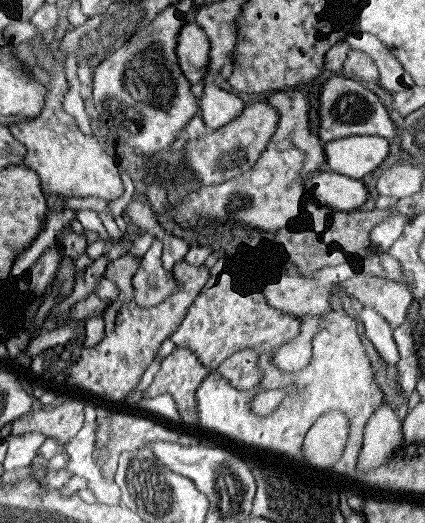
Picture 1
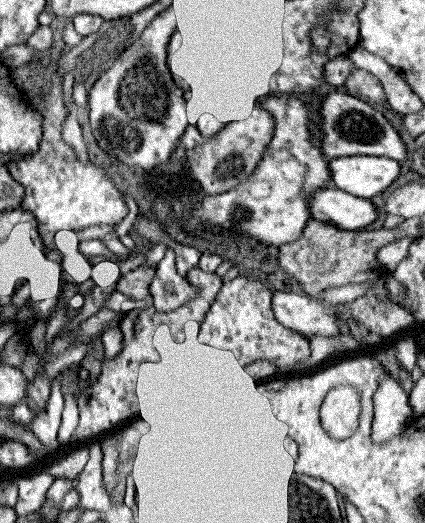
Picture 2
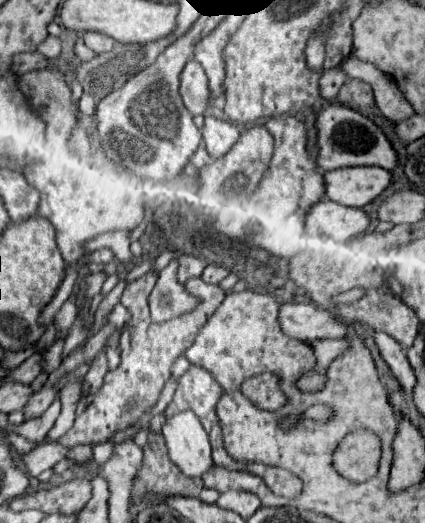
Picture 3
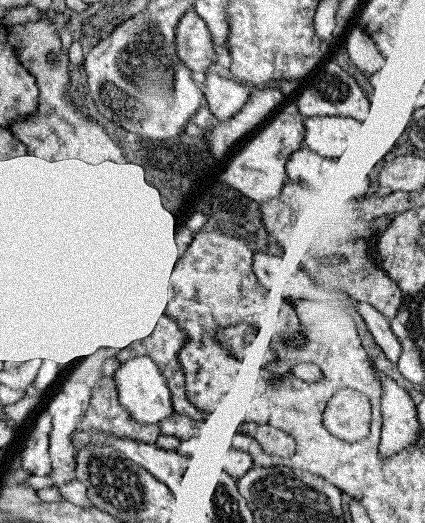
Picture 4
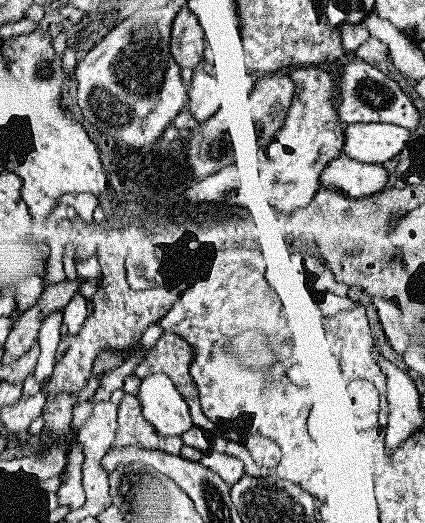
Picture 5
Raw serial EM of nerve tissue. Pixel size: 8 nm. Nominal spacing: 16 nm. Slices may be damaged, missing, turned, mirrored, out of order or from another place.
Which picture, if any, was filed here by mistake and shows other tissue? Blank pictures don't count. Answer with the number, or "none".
none

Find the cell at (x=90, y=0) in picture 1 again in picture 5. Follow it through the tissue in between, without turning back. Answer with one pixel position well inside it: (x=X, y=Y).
(x=85, y=1)

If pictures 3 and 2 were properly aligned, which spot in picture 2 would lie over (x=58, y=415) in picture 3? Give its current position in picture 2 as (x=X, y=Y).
(x=62, y=408)

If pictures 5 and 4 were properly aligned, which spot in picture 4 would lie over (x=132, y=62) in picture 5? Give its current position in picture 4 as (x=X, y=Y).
(x=138, y=60)

